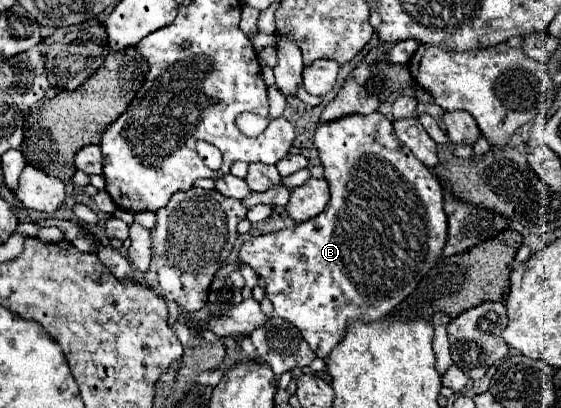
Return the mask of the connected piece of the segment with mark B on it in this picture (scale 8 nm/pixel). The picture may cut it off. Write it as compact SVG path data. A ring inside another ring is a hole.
M354 114L320 122L314 146L320 152L324 178L332 192L328 206L312 220L244 242L240 262L250 264L266 282L266 294L274 304L274 314L290 320L302 332L314 354L324 358L342 340L350 318L364 322L378 320L418 286L446 244L446 214L438 178L398 140L392 122L384 114Z

